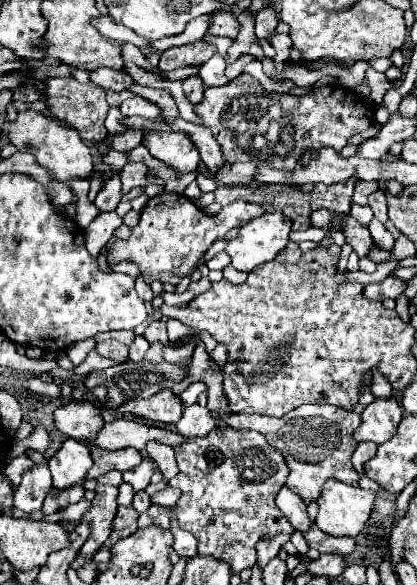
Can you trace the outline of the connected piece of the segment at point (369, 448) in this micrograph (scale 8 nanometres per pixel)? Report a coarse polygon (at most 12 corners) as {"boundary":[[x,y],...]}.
{"boundary":[[373,442],[358,443],[352,464],[358,473],[361,465],[377,451]]}

